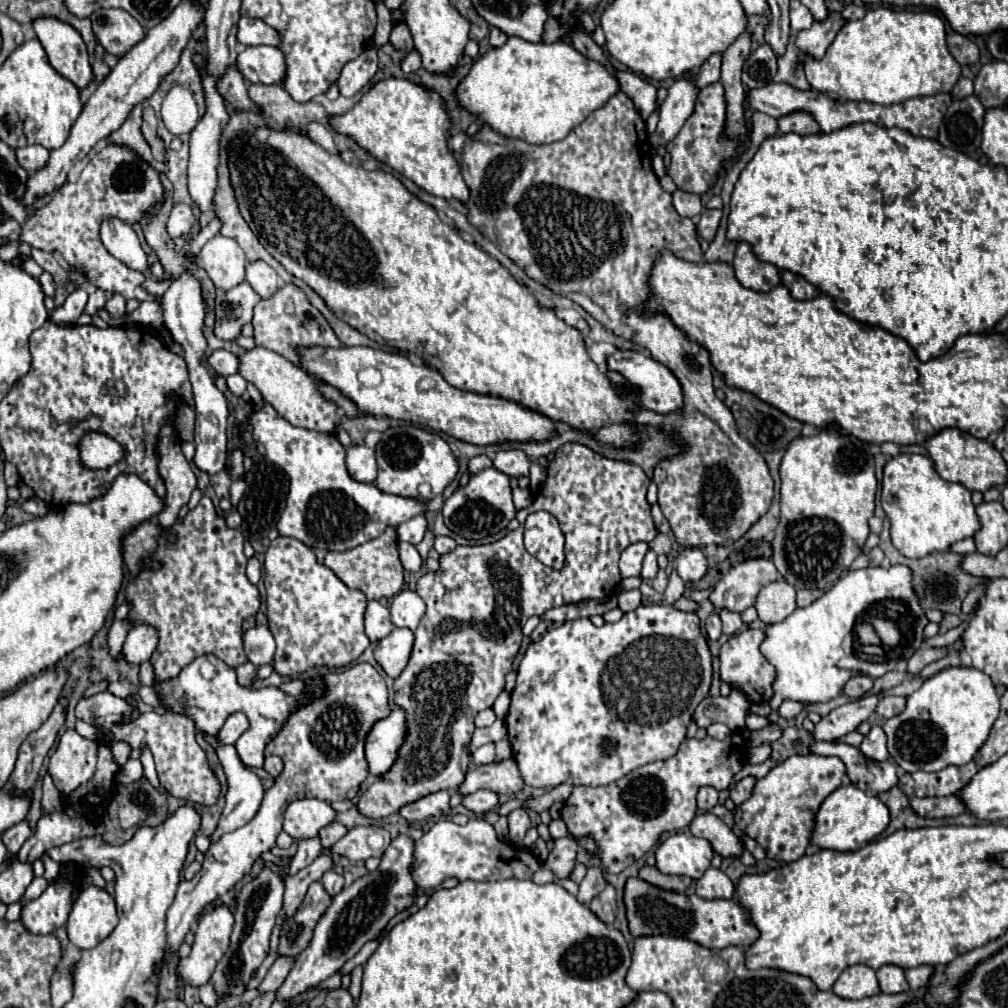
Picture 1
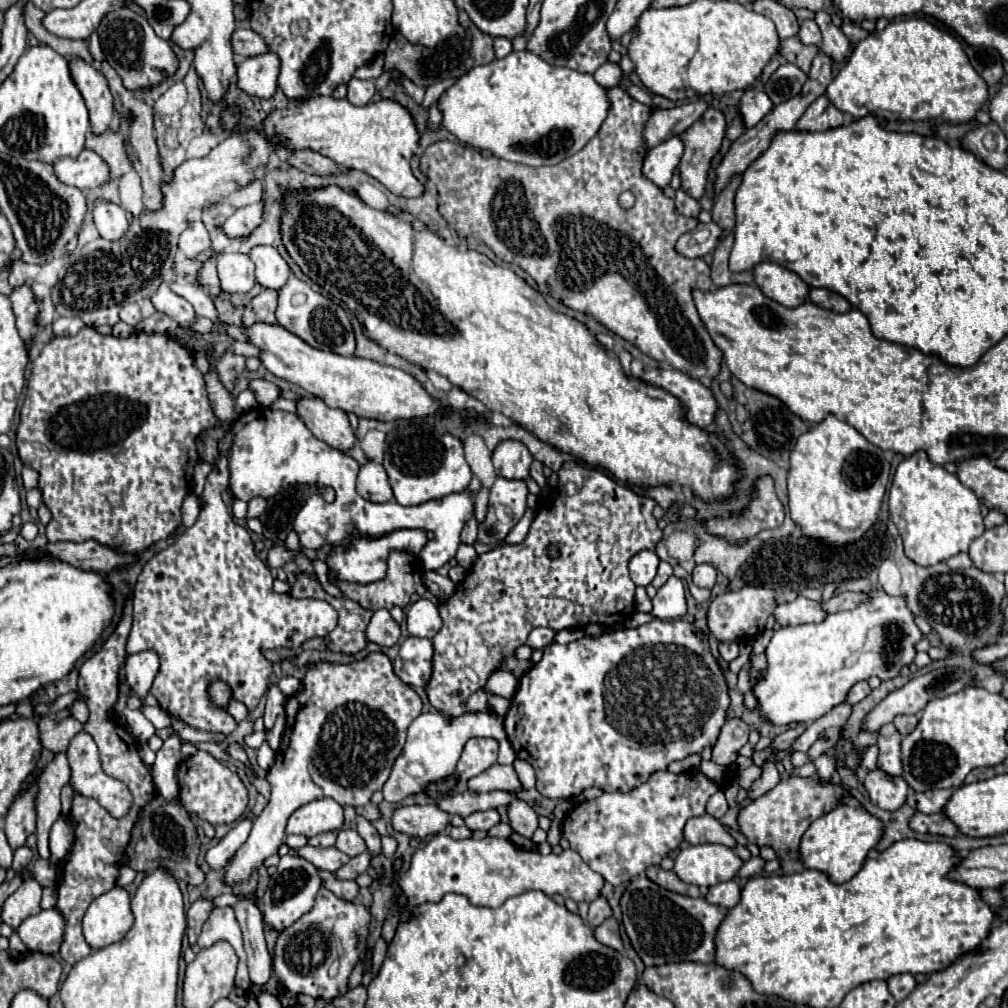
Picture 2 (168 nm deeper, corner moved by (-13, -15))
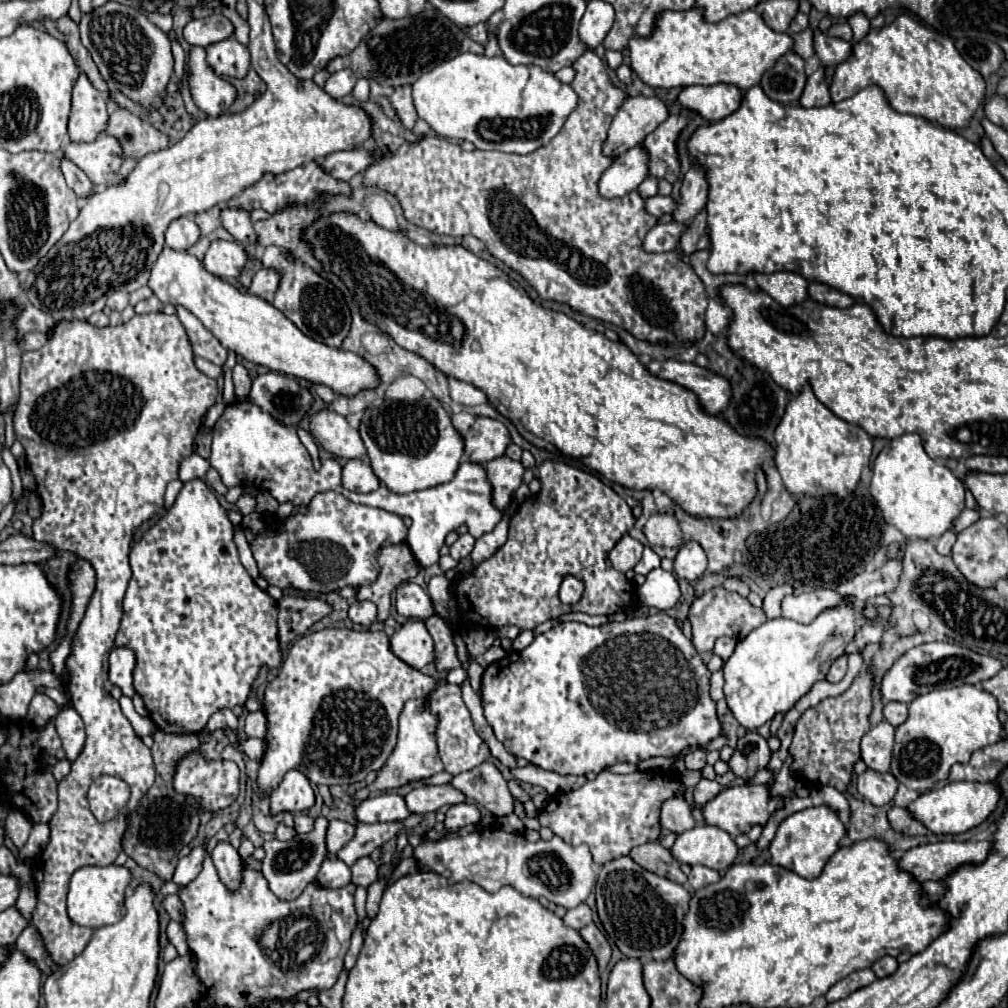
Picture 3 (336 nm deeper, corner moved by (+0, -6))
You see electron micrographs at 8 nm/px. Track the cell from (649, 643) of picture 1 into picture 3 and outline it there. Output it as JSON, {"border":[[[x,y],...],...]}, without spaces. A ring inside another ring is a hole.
{"border":[[[660,612],[652,616],[628,616],[624,622],[608,622],[602,626],[586,626],[580,622],[560,622],[552,630],[538,634],[530,646],[526,646],[520,652],[512,652],[506,658],[490,664],[484,672],[482,678],[482,706],[484,706],[484,716],[488,724],[492,726],[496,738],[504,744],[504,748],[514,754],[526,758],[530,764],[540,766],[550,772],[558,774],[574,774],[574,776],[584,776],[586,772],[600,774],[608,766],[620,764],[620,762],[642,762],[652,756],[676,756],[678,752],[686,750],[688,746],[704,746],[710,740],[718,738],[720,734],[720,720],[716,716],[716,702],[710,698],[710,670],[706,668],[702,656],[696,652],[694,644],[682,634],[682,628],[678,622]]]}

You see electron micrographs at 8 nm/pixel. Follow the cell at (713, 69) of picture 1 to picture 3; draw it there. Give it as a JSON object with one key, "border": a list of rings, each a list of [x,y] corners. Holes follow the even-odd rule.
{"border":[[[636,96],[628,98],[612,120],[606,138],[606,154],[616,158],[626,150],[638,146],[668,118],[668,108],[660,98]]]}

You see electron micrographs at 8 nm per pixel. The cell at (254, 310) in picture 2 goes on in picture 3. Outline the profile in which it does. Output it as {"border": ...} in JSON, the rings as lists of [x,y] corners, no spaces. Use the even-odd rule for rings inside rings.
{"border":[[[262,268],[262,270],[258,270],[258,272],[254,274],[252,284],[250,284],[250,288],[248,288],[248,294],[254,294],[254,296],[266,300],[266,302],[272,302],[274,292],[276,292],[276,288],[278,288],[278,282],[280,282],[280,278],[278,278],[278,274],[276,274],[274,270]]]}

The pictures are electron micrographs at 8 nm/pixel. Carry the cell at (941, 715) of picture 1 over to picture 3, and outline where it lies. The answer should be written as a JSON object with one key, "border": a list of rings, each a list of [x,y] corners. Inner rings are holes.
{"border":[[[956,686],[932,690],[910,702],[908,720],[896,728],[894,756],[890,772],[908,790],[926,790],[938,780],[946,780],[952,764],[968,762],[970,756],[1002,738],[996,698],[978,686]]]}

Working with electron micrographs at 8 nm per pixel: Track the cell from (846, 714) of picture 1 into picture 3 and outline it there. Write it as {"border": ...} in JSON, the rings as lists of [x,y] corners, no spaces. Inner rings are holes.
{"border":[[[930,642],[916,646],[908,650],[902,658],[894,662],[894,666],[884,674],[882,684],[880,684],[880,694],[882,702],[912,702],[916,696],[926,694],[930,690],[938,688],[954,688],[962,684],[980,684],[994,674],[998,674],[1002,668],[1002,662],[992,656],[982,656],[970,648],[962,648],[958,644],[950,642]]]}

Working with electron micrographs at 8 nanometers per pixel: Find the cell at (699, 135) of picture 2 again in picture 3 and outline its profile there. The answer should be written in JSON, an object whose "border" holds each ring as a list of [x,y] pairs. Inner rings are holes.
{"border":[[[668,116],[652,134],[646,136],[644,144],[650,152],[650,174],[656,178],[666,178],[674,184],[680,178],[680,160],[676,150],[676,140],[680,130],[688,124],[686,116]]]}

